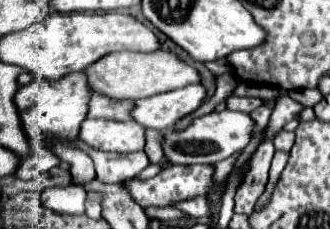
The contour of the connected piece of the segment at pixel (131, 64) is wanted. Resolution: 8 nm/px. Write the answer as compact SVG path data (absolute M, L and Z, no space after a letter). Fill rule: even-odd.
M156 50L156 52L112 52L98 60L98 64L92 64L92 68L86 70L88 76L92 76L92 90L104 92L106 96L112 96L116 100L132 100L133 110L136 110L136 100L144 100L162 92L170 92L176 88L184 88L188 84L200 84L200 74L196 68L180 60L174 52Z

